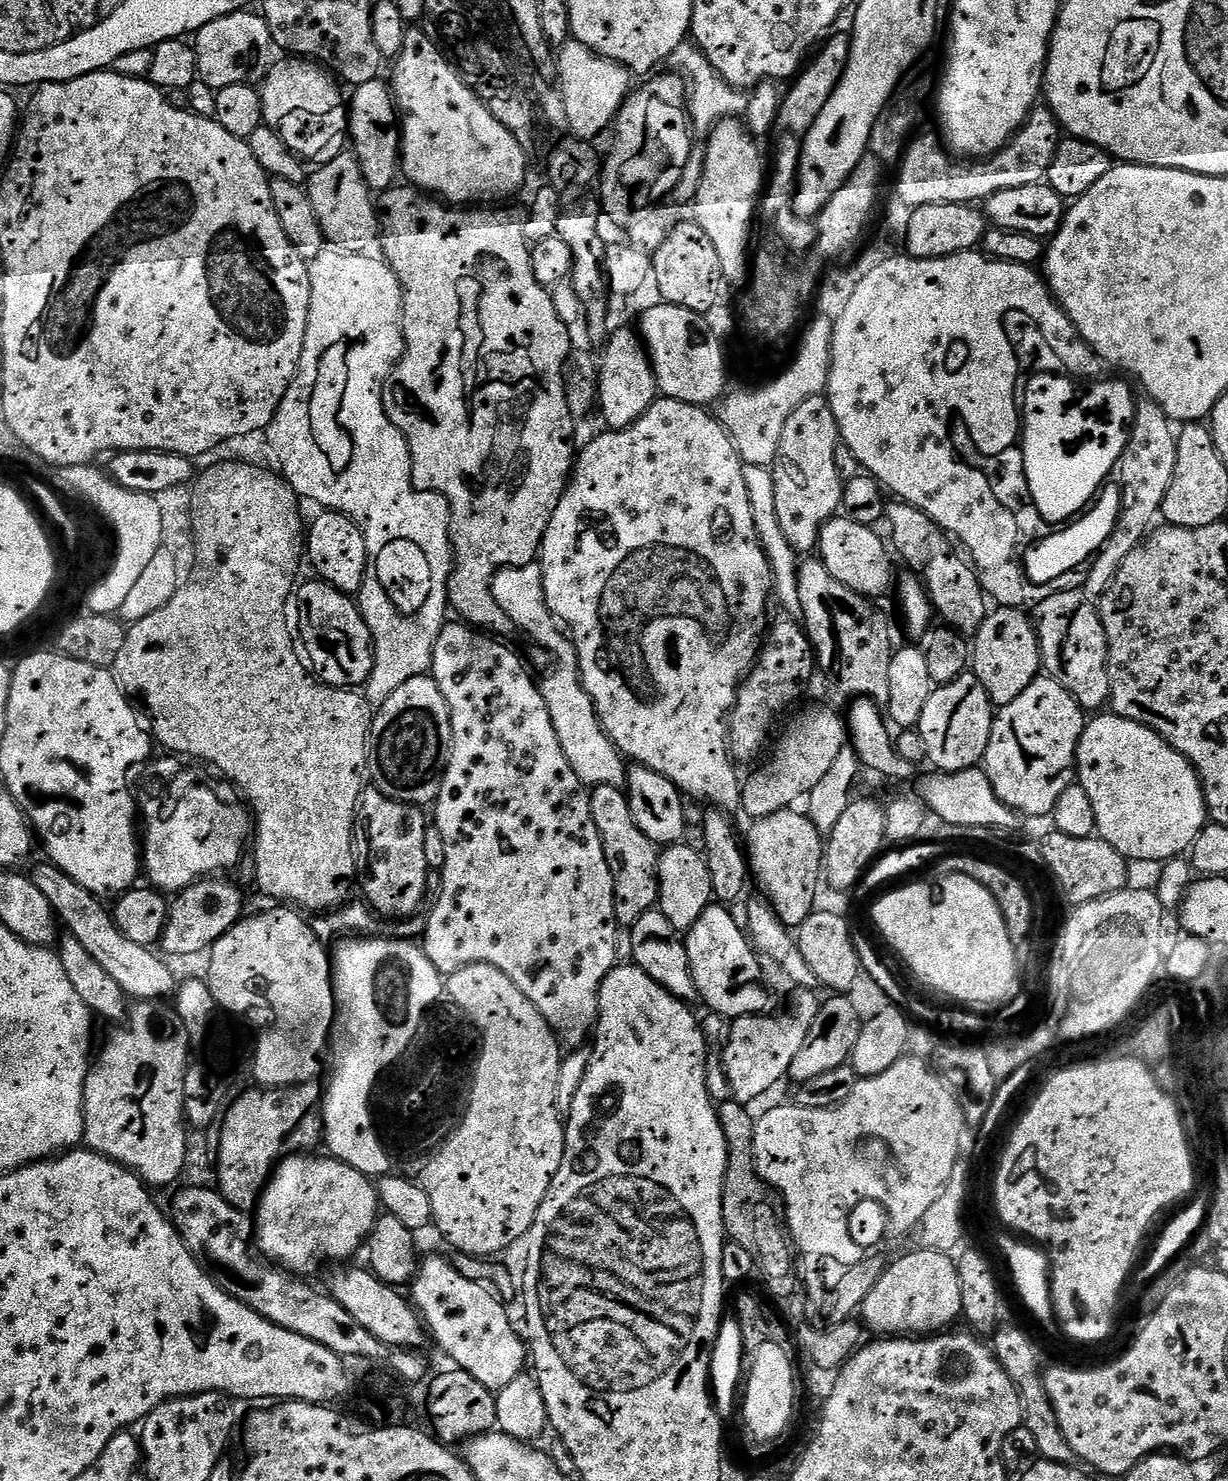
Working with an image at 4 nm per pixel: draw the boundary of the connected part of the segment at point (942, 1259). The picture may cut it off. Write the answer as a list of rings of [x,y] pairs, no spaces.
[[[917,1250],[900,1256],[885,1267],[884,1273],[874,1283],[870,1294],[862,1305],[863,1323],[873,1328],[876,1334],[936,1334],[947,1324],[952,1324],[962,1316],[962,1286],[958,1282],[956,1260],[947,1252]]]

